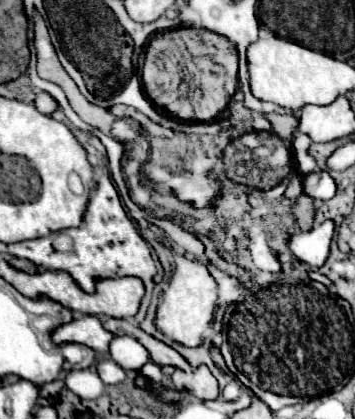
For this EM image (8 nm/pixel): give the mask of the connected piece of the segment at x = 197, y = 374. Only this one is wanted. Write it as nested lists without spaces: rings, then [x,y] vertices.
[[[199,365],[197,369],[193,369],[191,375],[177,369],[171,375],[171,379],[173,379],[175,389],[187,389],[189,393],[193,393],[201,401],[211,401],[211,399],[219,397],[217,379],[211,375],[211,371],[205,365]]]

